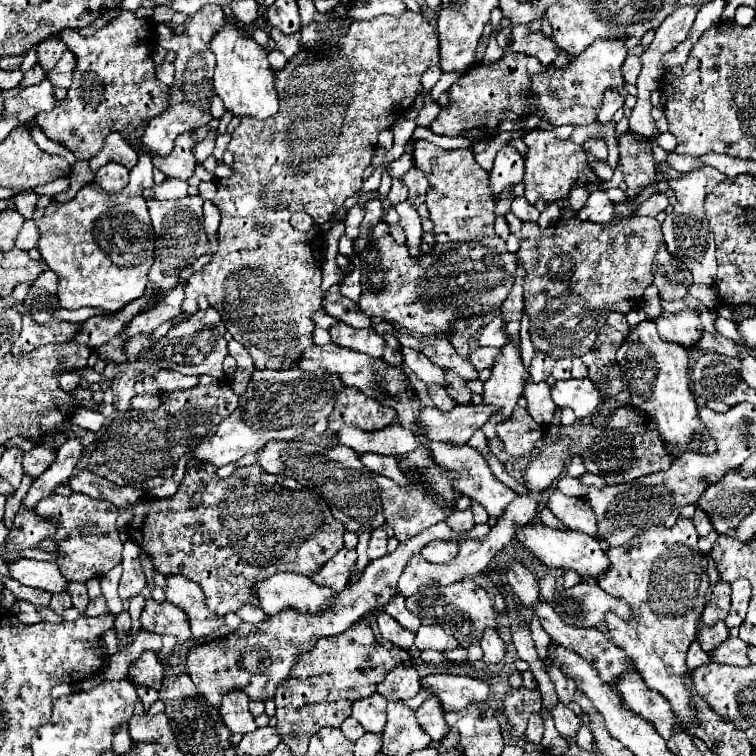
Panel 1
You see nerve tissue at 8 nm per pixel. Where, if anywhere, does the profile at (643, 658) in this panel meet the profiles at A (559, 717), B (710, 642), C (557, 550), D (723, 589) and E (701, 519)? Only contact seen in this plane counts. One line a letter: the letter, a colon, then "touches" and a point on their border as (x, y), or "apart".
A: apart
B: touches (696, 629)
C: touches (607, 568)
D: touches (705, 604)
E: touches (695, 528)

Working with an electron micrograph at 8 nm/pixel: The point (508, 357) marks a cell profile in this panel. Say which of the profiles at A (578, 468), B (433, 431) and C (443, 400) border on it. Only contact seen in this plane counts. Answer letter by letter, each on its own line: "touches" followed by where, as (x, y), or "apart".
A: apart
B: touches (490, 415)
C: apart

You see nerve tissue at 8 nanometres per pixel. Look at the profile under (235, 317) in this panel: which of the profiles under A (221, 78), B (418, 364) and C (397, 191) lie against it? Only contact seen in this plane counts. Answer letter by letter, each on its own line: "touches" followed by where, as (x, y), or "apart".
A: touches (278, 103)
B: apart
C: apart

